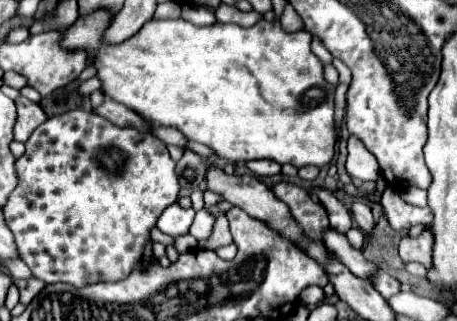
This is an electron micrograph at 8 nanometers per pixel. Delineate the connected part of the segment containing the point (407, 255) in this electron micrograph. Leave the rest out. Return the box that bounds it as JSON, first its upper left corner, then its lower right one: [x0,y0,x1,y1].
[400,231,434,269]

